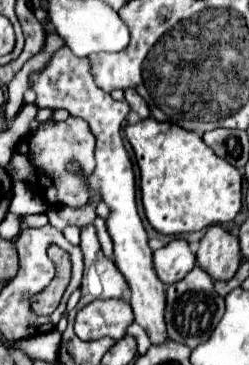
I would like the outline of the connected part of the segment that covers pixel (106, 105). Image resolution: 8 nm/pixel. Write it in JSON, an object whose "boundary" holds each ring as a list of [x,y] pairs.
{"boundary":[[[60,47],[44,65],[44,69],[32,73],[28,77],[28,85],[36,93],[38,109],[44,109],[44,107],[66,109],[70,115],[82,117],[90,123],[90,129],[96,137],[96,149],[94,149],[96,167],[94,167],[94,173],[86,177],[86,185],[90,193],[100,195],[100,199],[110,207],[106,227],[114,243],[114,263],[130,287],[130,305],[132,305],[136,323],[146,329],[152,343],[162,343],[168,337],[166,323],[164,323],[164,309],[166,309],[164,285],[162,281],[158,281],[154,273],[152,249],[148,247],[148,235],[136,207],[134,169],[120,137],[120,127],[130,107],[126,105],[126,101],[118,103],[110,97],[110,93],[96,87],[88,61],[74,57],[74,53],[70,53],[70,49],[66,47]]]}

